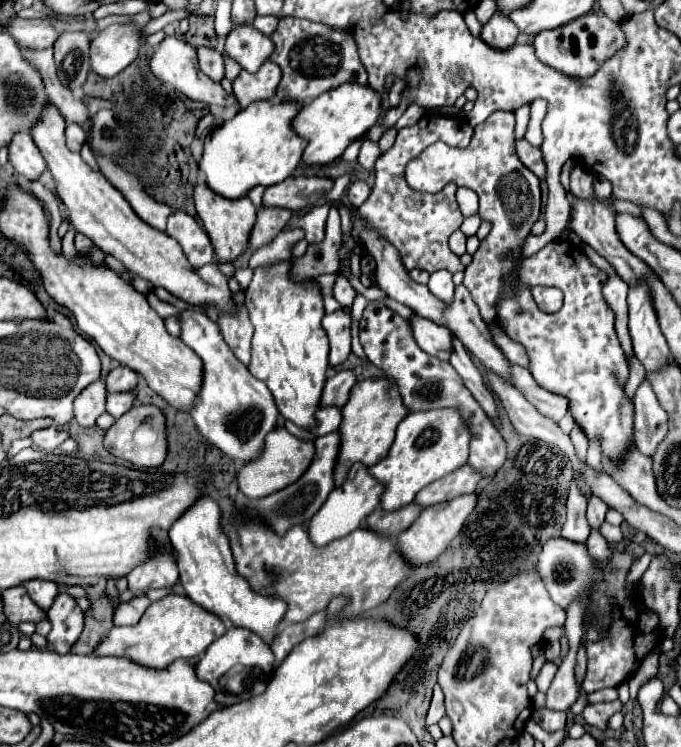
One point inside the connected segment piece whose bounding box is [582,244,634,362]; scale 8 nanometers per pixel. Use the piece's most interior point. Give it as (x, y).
(615, 290)

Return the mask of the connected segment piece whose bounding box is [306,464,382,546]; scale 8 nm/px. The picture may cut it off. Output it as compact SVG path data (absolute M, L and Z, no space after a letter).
M352 464L348 470L348 476L346 476L346 482L340 488L334 488L330 492L328 500L322 504L322 508L308 522L306 530L308 530L310 540L316 546L326 546L332 540L348 536L352 530L360 528L364 518L378 506L378 492L382 492L382 488L378 488L378 484L374 484L374 480L370 480L370 476L366 476L366 466Z

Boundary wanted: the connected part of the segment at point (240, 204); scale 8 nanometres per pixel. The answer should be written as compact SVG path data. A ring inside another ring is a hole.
M198 184L194 188L194 202L196 202L196 212L212 240L214 252L218 262L234 262L246 248L248 248L248 238L252 232L252 226L256 222L256 208L250 202L248 196L242 200L222 200L222 196L214 196L206 184Z

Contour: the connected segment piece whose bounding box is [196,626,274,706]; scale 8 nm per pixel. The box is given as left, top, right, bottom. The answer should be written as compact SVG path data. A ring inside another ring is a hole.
M230 628L222 638L218 638L214 644L210 644L208 646L208 650L204 652L204 658L198 662L198 666L196 666L196 676L200 678L200 680L204 680L204 682L208 682L212 688L214 688L214 692L216 692L216 696L214 696L214 700L218 702L218 704L222 704L222 706L232 706L234 702L238 702L238 696L232 696L232 694L226 694L220 686L218 686L218 678L220 676L224 676L232 666L236 666L236 664L240 664L240 666L244 666L244 668L250 668L250 670L246 670L248 674L246 674L246 678L242 678L242 698L246 700L246 698L252 698L252 696L258 696L258 694L262 694L264 690L266 690L266 686L268 686L268 682L270 682L270 678L272 678L272 670L274 670L274 654L272 654L272 650L270 650L270 646L266 646L266 642L258 636L258 634L254 634L254 632L250 632L248 628Z

